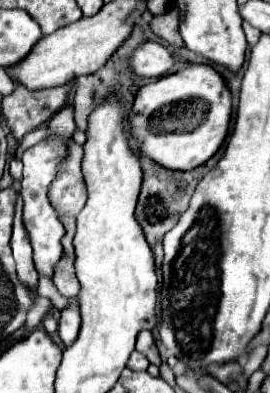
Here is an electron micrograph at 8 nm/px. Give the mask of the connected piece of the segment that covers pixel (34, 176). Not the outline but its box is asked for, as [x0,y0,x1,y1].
[22,105,76,279]

